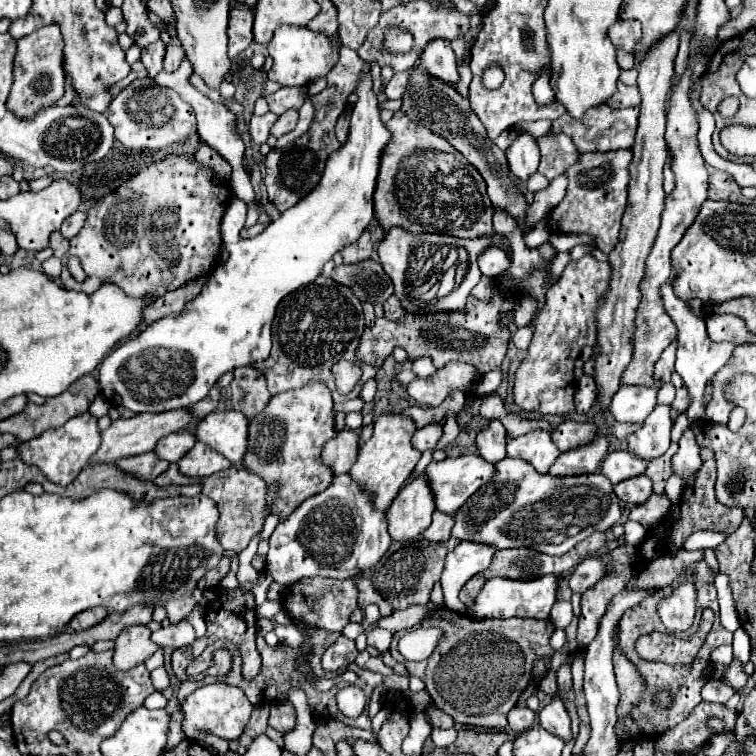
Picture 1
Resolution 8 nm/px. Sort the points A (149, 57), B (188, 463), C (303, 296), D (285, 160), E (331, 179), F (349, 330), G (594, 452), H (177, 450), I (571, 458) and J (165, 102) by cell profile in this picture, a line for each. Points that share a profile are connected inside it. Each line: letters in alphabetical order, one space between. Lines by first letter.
A
B
C F
D
E
G I
H
J

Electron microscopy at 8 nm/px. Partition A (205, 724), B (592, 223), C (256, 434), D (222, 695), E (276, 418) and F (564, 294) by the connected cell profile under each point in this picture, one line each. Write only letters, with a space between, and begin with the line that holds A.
A D
B
C E
F

